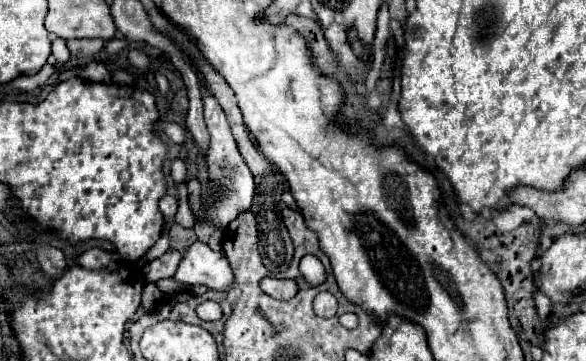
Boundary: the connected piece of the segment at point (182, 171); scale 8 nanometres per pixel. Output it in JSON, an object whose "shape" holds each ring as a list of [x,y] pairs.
{"shape":[[[176,159],[176,161],[172,163],[172,179],[174,179],[176,185],[186,183],[186,165],[184,165],[184,161]]]}

